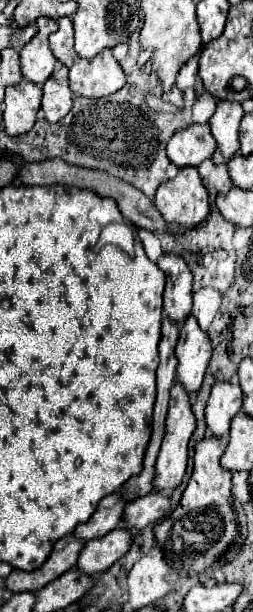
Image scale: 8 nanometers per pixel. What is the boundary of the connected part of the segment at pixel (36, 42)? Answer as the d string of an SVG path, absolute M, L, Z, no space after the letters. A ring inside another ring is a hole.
M40 17L36 23L38 23L36 37L32 37L32 41L28 41L20 51L20 67L22 75L28 81L42 85L52 75L56 65L56 57L50 51L48 37L58 29L58 25L54 19L48 17Z

